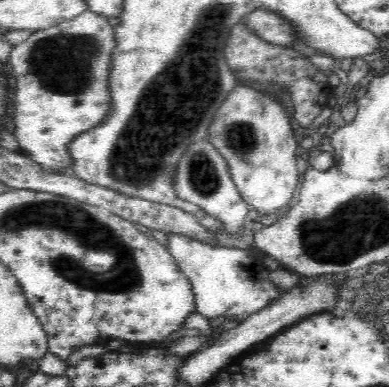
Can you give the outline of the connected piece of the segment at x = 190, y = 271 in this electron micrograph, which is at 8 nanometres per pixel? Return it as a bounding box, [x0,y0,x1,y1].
[162,233,285,322]

